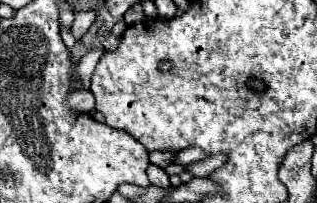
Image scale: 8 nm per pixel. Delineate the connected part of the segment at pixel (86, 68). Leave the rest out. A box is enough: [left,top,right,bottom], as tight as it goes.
[77,49,105,89]

